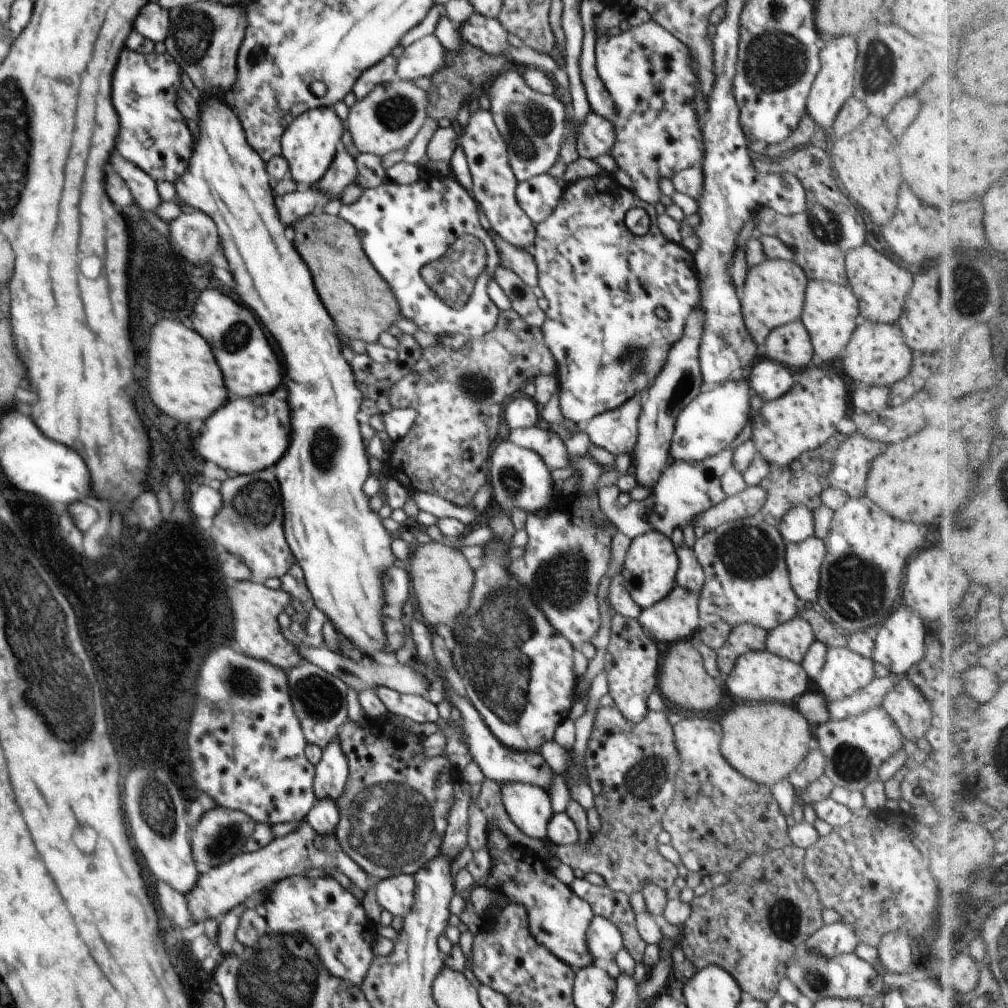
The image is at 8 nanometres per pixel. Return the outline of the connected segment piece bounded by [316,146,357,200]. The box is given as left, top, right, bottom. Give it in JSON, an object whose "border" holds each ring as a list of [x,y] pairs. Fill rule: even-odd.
{"border":[[[339,146],[332,164],[316,184],[322,191],[330,193],[332,200],[340,200],[343,190],[348,188],[350,183],[356,182],[356,176],[355,158]]]}

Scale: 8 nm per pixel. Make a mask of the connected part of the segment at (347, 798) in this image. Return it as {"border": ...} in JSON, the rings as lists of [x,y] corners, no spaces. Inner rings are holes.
{"border":[[[382,717],[382,728],[375,728],[375,721],[364,728],[347,720],[338,734],[343,753],[347,755],[348,780],[342,796],[335,800],[339,810],[339,823],[335,836],[342,850],[368,876],[387,879],[396,875],[414,875],[425,864],[436,858],[448,826],[448,815],[454,804],[454,785],[459,770],[446,754],[429,757],[423,747],[423,738],[410,731],[401,732]]]}

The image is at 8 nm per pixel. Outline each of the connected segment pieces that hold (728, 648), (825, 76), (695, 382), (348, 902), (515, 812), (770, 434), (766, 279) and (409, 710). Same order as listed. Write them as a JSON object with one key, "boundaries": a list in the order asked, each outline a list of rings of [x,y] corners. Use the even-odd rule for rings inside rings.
{"boundaries":[[[[742,623],[732,627],[731,633],[722,648],[717,650],[717,665],[728,676],[736,659],[750,651],[766,650],[765,640],[768,631],[753,624]]],[[[850,36],[842,38],[822,39],[819,52],[820,70],[814,79],[809,92],[806,104],[808,116],[814,120],[816,126],[822,127],[826,132],[832,132],[833,124],[845,106],[847,99],[853,96],[855,85],[854,64],[858,58],[858,48],[856,40]]],[[[699,300],[698,306],[691,312],[685,322],[680,340],[677,340],[670,347],[660,374],[649,387],[649,393],[643,404],[637,426],[639,435],[635,444],[636,466],[634,465],[633,470],[636,470],[634,475],[638,485],[653,488],[658,482],[664,468],[672,461],[669,450],[678,415],[701,393],[703,378],[699,363],[699,346],[704,332],[704,316],[705,312],[700,308]]],[[[332,876],[286,877],[272,884],[263,902],[270,932],[303,934],[316,948],[324,966],[342,980],[361,985],[381,943],[377,925],[368,918],[362,902]]],[[[503,783],[501,798],[508,816],[526,836],[547,839],[547,826],[555,812],[543,788],[528,783]]],[[[808,366],[806,372],[798,374],[793,387],[780,398],[764,402],[764,406],[755,413],[752,420],[752,442],[760,456],[772,467],[786,468],[794,462],[803,452],[813,451],[828,442],[836,433],[836,424],[846,416],[846,384],[833,370],[826,367]]],[[[766,259],[747,272],[742,287],[741,309],[747,331],[757,344],[765,344],[767,336],[778,327],[801,318],[808,278],[803,267],[782,259]]],[[[385,686],[376,687],[374,692],[379,696],[389,713],[410,718],[418,724],[436,723],[440,717],[437,705],[429,701],[428,697],[400,694]]]]}

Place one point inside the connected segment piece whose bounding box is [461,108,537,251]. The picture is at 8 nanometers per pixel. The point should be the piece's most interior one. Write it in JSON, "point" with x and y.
{"point":[494,184]}

